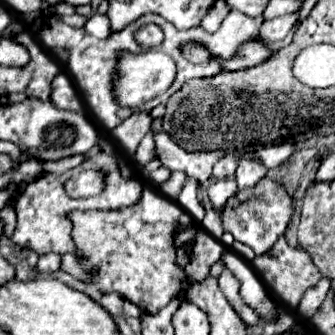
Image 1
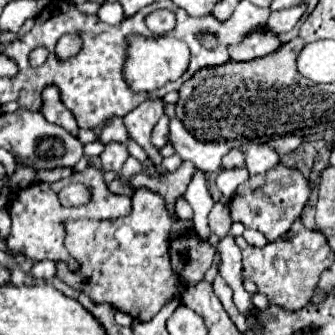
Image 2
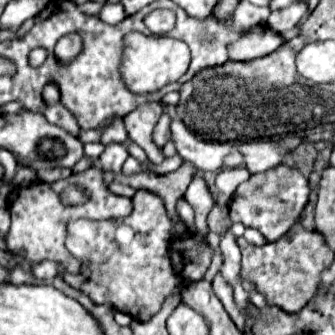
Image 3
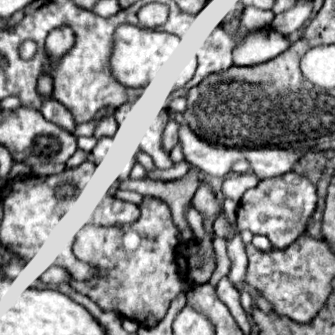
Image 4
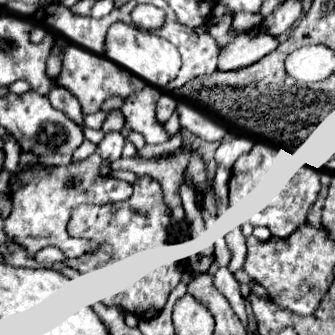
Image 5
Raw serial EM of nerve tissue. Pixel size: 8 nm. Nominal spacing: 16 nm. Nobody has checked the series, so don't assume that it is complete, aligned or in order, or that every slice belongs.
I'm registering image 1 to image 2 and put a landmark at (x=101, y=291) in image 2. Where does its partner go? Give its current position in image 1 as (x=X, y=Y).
(x=110, y=281)

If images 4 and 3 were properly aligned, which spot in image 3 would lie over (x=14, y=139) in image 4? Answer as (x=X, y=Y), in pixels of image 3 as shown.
(x=18, y=143)

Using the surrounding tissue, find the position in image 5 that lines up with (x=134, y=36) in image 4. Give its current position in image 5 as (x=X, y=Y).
(x=128, y=36)

